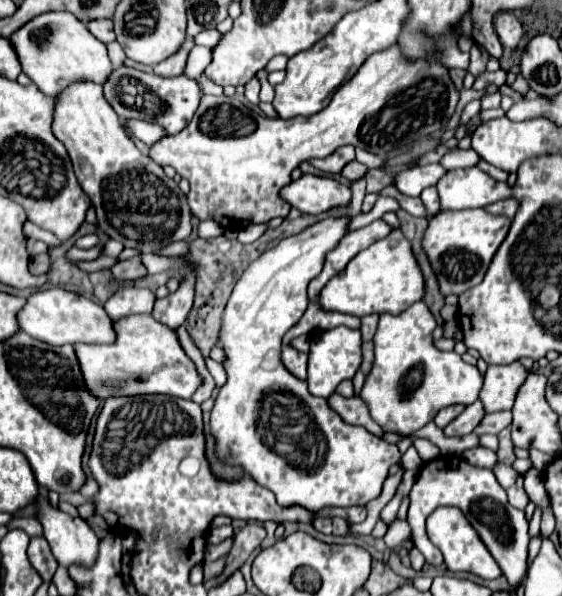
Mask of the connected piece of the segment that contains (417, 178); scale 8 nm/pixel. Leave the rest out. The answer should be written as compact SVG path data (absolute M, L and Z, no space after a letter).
M427 164L427 166L415 166L397 172L393 176L393 184L405 196L419 196L425 188L435 186L441 176L443 176L441 164Z

